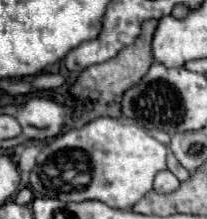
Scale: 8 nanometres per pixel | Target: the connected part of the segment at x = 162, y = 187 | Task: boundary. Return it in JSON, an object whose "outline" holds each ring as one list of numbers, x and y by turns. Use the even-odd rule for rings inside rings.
{"outline":[[163,170,163,172,159,172,159,174,155,176,153,188,155,188,157,192,171,192,171,190,177,190,177,186,179,186,179,180,177,180,169,170]]}

